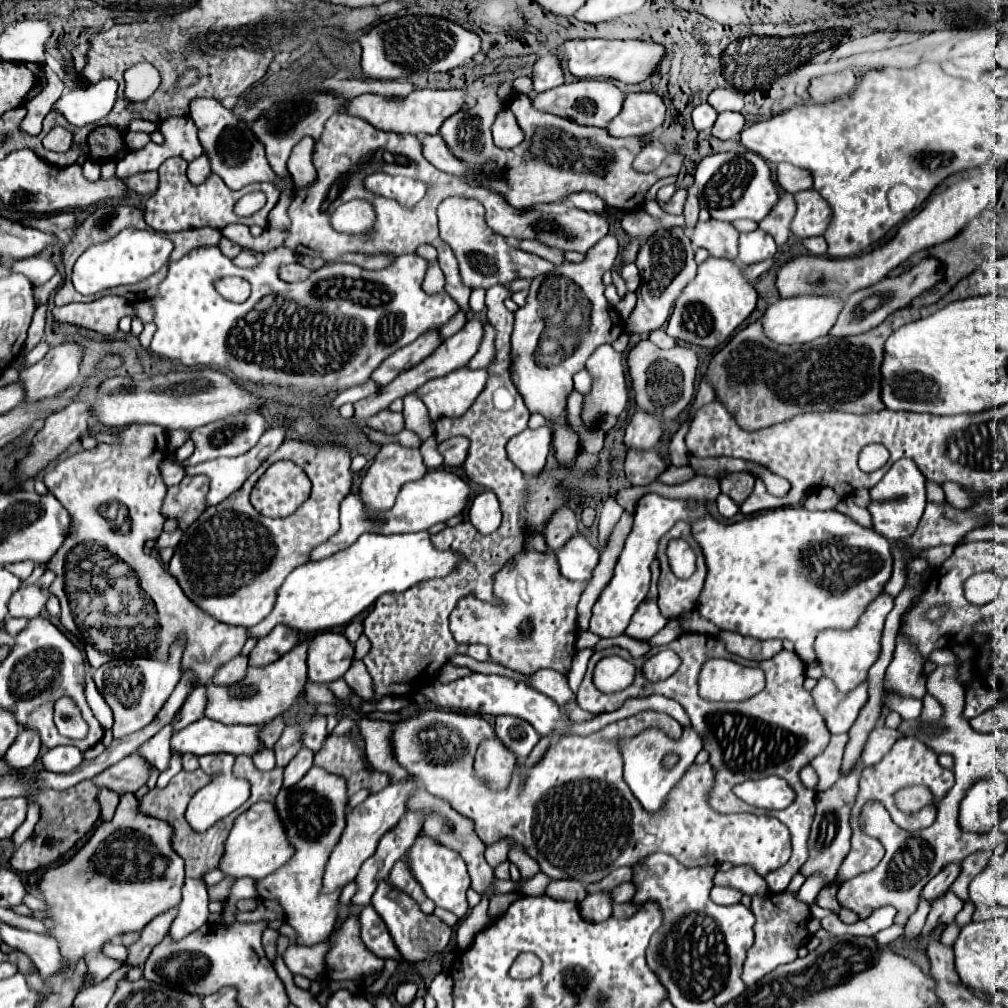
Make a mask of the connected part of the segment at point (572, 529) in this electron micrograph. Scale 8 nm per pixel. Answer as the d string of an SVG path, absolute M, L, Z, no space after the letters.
M569 507L559 509L551 517L551 521L549 521L547 529L545 529L545 541L547 541L547 545L553 551L559 551L571 537L575 537L575 535L581 533L579 531L579 523L581 523L581 519Z

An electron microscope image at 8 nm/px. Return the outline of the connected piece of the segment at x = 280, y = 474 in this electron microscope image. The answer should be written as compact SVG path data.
M291 461L273 463L253 487L253 507L267 517L287 517L309 499L311 482Z

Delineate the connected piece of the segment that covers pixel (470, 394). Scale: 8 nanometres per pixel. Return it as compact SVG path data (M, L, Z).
M461 367L441 379L427 381L415 393L425 401L431 421L437 423L441 417L461 417L485 389L487 379L487 369Z

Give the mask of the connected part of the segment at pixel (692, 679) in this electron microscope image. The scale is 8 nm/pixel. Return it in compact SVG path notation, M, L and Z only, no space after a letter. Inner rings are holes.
M685 633L679 639L675 639L673 643L667 645L671 651L675 651L681 657L681 667L665 681L659 683L651 683L645 679L641 667L645 663L647 657L641 659L633 659L629 655L629 651L621 649L621 647L609 647L603 651L597 651L587 667L585 679L579 685L577 691L577 705L585 711L591 711L595 715L599 713L607 713L607 711L615 711L619 709L627 699L631 697L649 697L649 695L665 695L671 697L675 701L679 701L683 705L683 709L687 711L689 719L691 719L691 727L701 735L703 739L703 749L709 753L709 763L715 769L715 787L711 791L711 807L719 813L753 813L753 815L771 815L777 817L779 821L783 821L789 831L791 831L791 843L793 843L793 853L791 859L771 871L765 881L769 885L769 889L773 893L781 893L787 889L791 877L801 869L801 865L807 861L809 857L809 847L807 847L807 839L809 839L809 829L813 823L813 815L815 815L815 791L805 789L799 781L799 771L801 767L805 767L813 757L817 757L821 753L821 749L825 749L825 745L829 743L831 733L825 727L825 719L821 717L813 697L809 691L805 691L803 681L805 681L805 665L799 661L799 657L791 651L781 651L775 657L775 663L757 663L757 661L745 661L741 659L741 665L747 667L759 667L765 671L765 679L767 685L761 693L757 693L753 699L741 701L741 703L715 703L715 701L707 701L701 699L699 689L697 689L697 677L703 669L703 663L709 659L733 659L737 661L737 655L731 655L725 651L725 645L717 639L717 637L709 637L709 635L695 635L695 633ZM605 655L621 655L623 659L635 663L637 667L637 677L635 683L631 687L627 687L621 693L599 693L593 685L593 667L599 659L603 659ZM769 775L777 775L781 779L785 779L793 791L797 793L795 801L781 811L767 811L767 809L757 809L747 805L745 801L741 801L731 789L737 783L743 783L747 779L763 779Z

